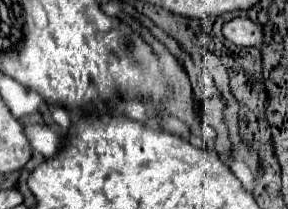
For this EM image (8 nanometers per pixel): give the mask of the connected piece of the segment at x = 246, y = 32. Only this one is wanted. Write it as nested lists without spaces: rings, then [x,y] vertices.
[[[235,17],[223,25],[223,35],[241,47],[259,47],[263,43],[263,29],[249,17]]]

